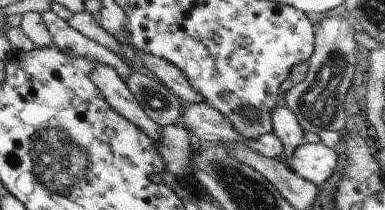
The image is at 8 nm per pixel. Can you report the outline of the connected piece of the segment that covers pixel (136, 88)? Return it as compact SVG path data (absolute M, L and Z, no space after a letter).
M131 70L123 83L150 120L160 126L179 124L180 102L160 82Z

